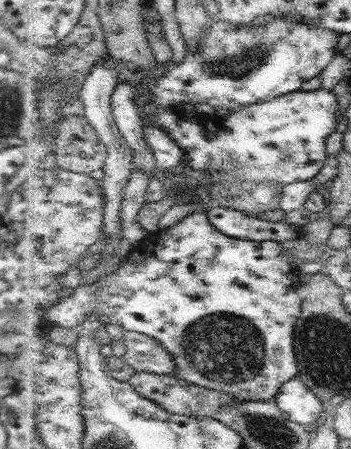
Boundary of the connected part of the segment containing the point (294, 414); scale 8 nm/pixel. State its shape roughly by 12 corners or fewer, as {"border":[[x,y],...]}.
{"border":[[298,378],[277,400],[286,417],[316,425],[324,401]]}

